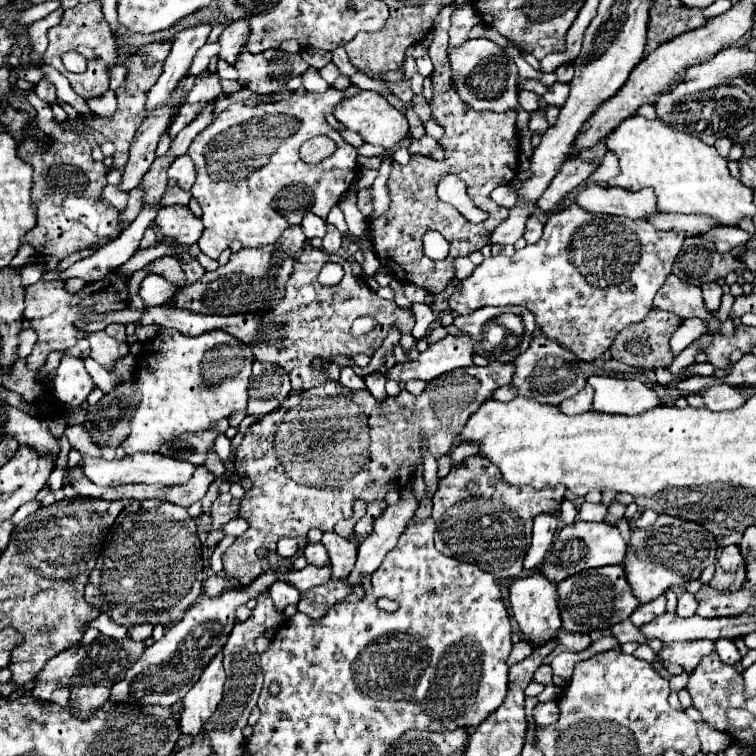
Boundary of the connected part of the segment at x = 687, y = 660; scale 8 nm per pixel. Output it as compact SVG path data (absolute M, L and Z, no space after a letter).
M689 640L689 642L669 642L663 644L663 648L659 650L659 658L665 662L675 662L681 664L685 668L687 674L693 672L693 668L705 658L709 656L709 652L713 652L713 642L709 640Z

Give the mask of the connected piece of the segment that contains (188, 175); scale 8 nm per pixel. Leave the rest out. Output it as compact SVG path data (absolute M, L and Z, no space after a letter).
M185 154L185 156L179 156L167 170L167 178L169 180L175 180L177 186L181 190L189 190L195 182L195 166L193 166L193 160Z

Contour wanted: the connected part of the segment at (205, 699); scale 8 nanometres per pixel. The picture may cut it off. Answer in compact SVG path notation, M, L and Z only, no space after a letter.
M219 652L209 660L201 678L193 684L193 688L183 698L183 712L181 712L181 732L195 736L201 732L203 722L213 714L221 696L223 696L223 654Z

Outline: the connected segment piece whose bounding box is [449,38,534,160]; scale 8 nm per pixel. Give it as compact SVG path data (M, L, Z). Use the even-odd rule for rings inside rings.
M485 38L479 40L467 40L459 50L449 54L451 62L451 82L457 94L465 104L469 104L475 110L493 110L493 112L507 112L515 110L517 113L516 125L521 132L520 148L531 160L533 148L531 146L531 132L527 128L529 114L517 104L517 66L513 60L505 54L505 50Z

